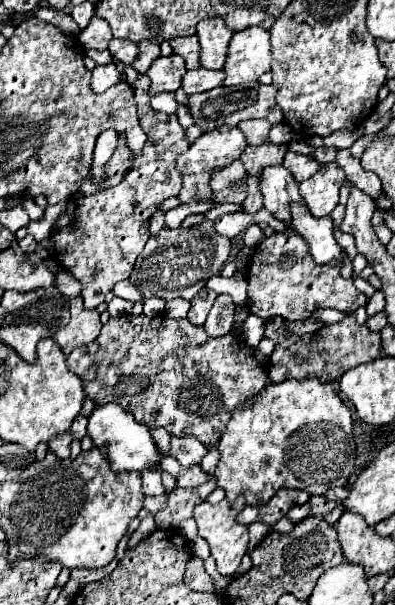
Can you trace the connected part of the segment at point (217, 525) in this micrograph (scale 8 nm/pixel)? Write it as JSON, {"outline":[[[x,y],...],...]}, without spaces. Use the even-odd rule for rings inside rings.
{"outline":[[[238,495],[234,501],[222,499],[216,505],[200,503],[194,509],[194,519],[196,519],[196,525],[198,525],[198,535],[208,541],[212,557],[216,559],[216,567],[218,567],[220,575],[232,575],[238,569],[242,557],[248,553],[248,527],[236,523],[236,515],[244,509],[244,505],[246,505],[246,499],[242,495]]]}

